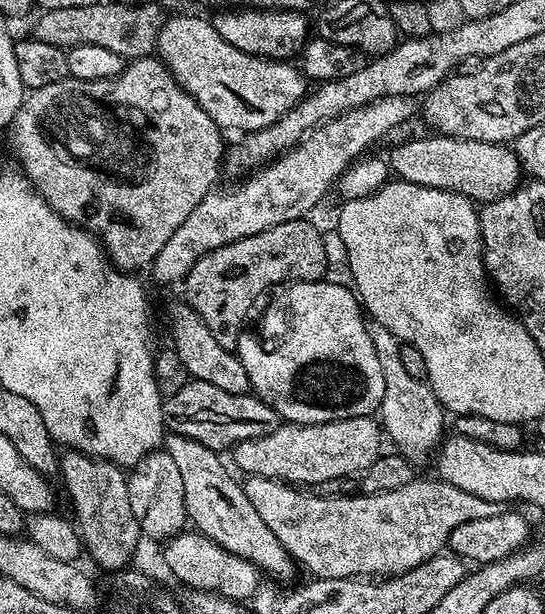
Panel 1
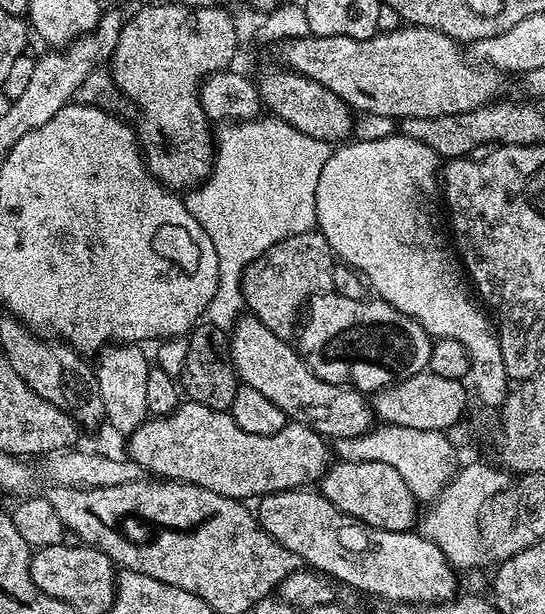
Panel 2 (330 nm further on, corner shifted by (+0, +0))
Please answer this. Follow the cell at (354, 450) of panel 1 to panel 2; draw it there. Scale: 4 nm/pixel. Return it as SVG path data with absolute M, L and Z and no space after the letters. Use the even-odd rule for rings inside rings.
M191 402L181 403L169 416L145 420L138 426L138 430L127 437L126 444L127 459L139 464L145 473L165 480L178 480L182 484L197 484L206 490L214 490L214 494L222 494L241 502L251 501L251 496L259 498L268 496L271 492L288 492L292 488L315 485L324 479L324 473L330 467L329 441L319 436L313 428L289 422L285 428L278 430L278 434L250 434L242 430L238 422L234 422L231 411L210 410L210 406Z

